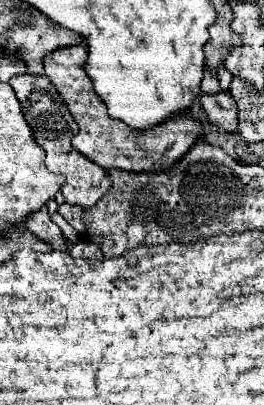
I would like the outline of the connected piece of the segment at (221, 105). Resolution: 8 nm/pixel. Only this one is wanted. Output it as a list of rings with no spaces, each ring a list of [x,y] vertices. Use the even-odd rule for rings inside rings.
[[[221,89],[219,93],[213,95],[203,93],[201,105],[205,107],[211,123],[219,125],[225,131],[237,131],[237,103],[229,91]]]

